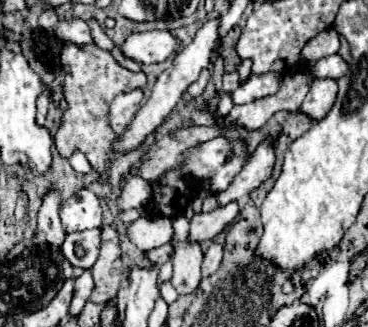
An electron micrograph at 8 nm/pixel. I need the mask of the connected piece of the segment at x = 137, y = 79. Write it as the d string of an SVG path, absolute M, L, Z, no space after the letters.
M93 43L87 45L65 45L61 51L61 67L65 71L63 95L67 101L67 111L63 113L61 127L55 135L55 147L63 157L71 157L73 151L83 151L93 169L105 171L111 163L111 141L115 139L109 125L109 103L115 95L133 91L147 85L145 73L133 73L121 67L109 51L99 49Z

